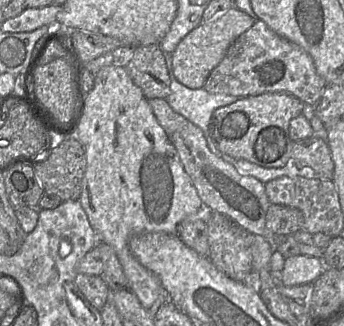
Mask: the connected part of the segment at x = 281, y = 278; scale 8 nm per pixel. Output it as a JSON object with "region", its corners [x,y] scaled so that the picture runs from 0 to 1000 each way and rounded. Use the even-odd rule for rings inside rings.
{"region":[[[872,779],[828,791],[826,819],[802,859],[837,880],[907,871],[948,822],[936,794]]]}

